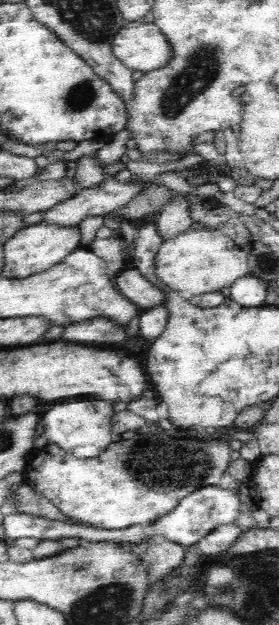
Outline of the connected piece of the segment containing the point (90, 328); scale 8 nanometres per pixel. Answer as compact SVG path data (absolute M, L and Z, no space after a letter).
M90 319L62 328L58 341L90 348L108 347L126 339L125 330L118 330L105 319Z

